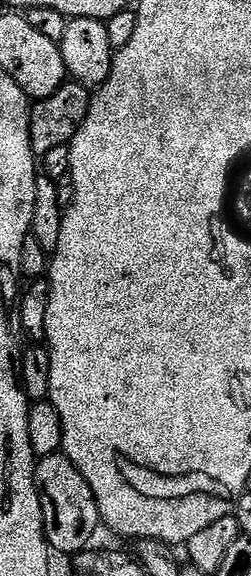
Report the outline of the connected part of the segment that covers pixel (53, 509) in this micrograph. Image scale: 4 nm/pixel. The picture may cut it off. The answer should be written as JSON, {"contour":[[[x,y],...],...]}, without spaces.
{"contour":[[[64,453],[44,456],[36,464],[37,492],[41,498],[43,521],[45,522],[45,539],[54,552],[61,555],[76,556],[86,550],[96,533],[102,526],[99,505],[95,501],[95,493],[91,493],[91,485],[79,473]]]}

